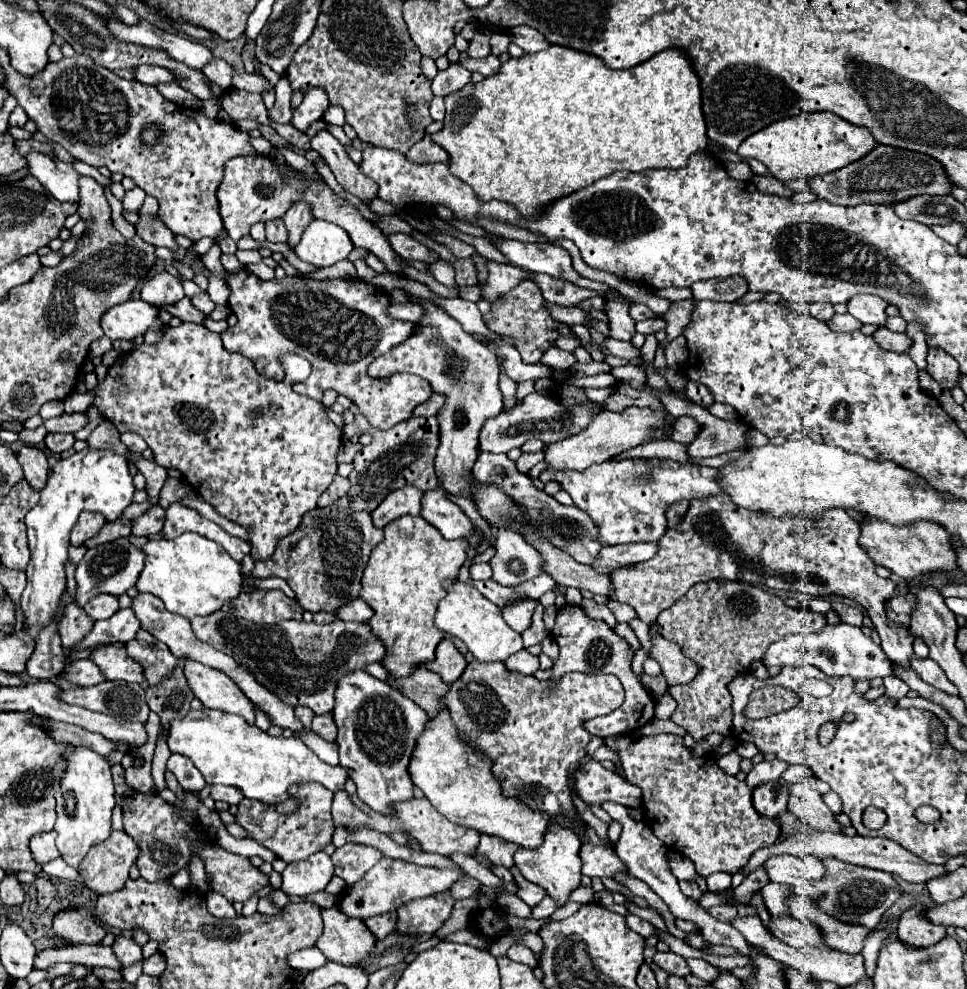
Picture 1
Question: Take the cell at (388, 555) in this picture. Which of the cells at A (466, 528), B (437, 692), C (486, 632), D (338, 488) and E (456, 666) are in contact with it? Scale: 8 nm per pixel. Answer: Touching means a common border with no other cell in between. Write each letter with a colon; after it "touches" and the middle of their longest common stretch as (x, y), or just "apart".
A: touches (445, 538)
B: touches (410, 675)
C: touches (438, 603)
D: apart
E: touches (434, 651)

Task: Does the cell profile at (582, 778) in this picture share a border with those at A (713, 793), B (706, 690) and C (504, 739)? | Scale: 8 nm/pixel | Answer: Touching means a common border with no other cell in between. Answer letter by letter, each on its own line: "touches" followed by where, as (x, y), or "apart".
A: touches (640, 790)
B: apart
C: touches (575, 772)

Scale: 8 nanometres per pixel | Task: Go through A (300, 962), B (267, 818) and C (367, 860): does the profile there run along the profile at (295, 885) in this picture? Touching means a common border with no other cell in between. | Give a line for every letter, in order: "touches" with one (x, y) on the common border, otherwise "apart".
A: apart
B: touches (306, 857)
C: touches (333, 865)

